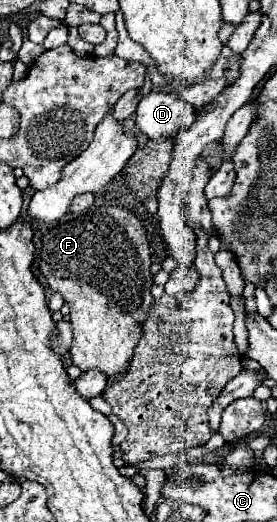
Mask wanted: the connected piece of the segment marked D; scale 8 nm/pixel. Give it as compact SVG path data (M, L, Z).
M150 92L136 110L136 126L152 140L164 136L176 136L180 128L188 128L194 122L196 108L188 104L176 92Z

